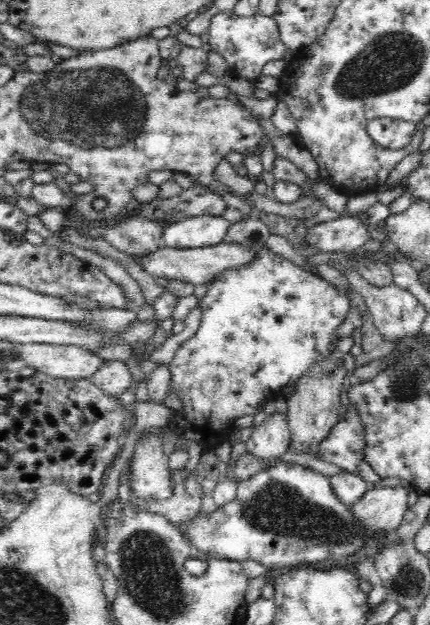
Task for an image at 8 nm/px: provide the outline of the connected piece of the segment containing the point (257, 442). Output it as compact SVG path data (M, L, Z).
M274 413L253 431L251 437L245 442L246 449L250 454L262 458L267 468L281 461L278 458L284 457L289 450L290 439L292 439L290 435L288 414Z

